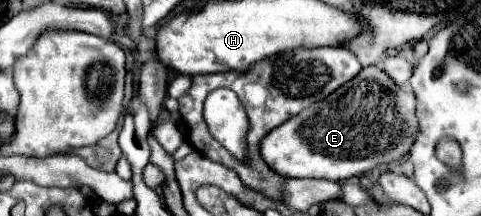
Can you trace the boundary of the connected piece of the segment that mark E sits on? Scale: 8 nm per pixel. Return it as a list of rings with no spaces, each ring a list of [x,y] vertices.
[[[366,66],[356,78],[328,98],[314,102],[300,114],[270,130],[260,140],[262,160],[284,178],[346,180],[362,176],[374,166],[404,156],[418,132],[414,94],[394,84],[378,66]]]

